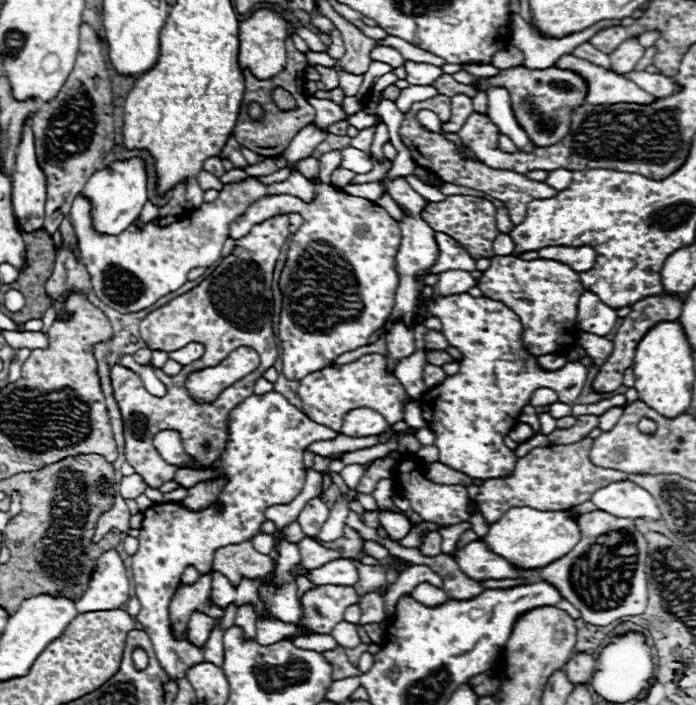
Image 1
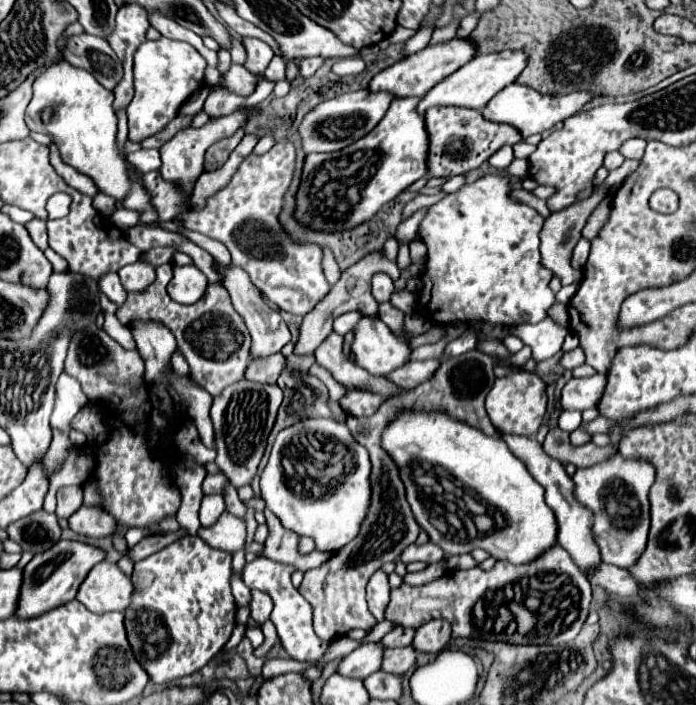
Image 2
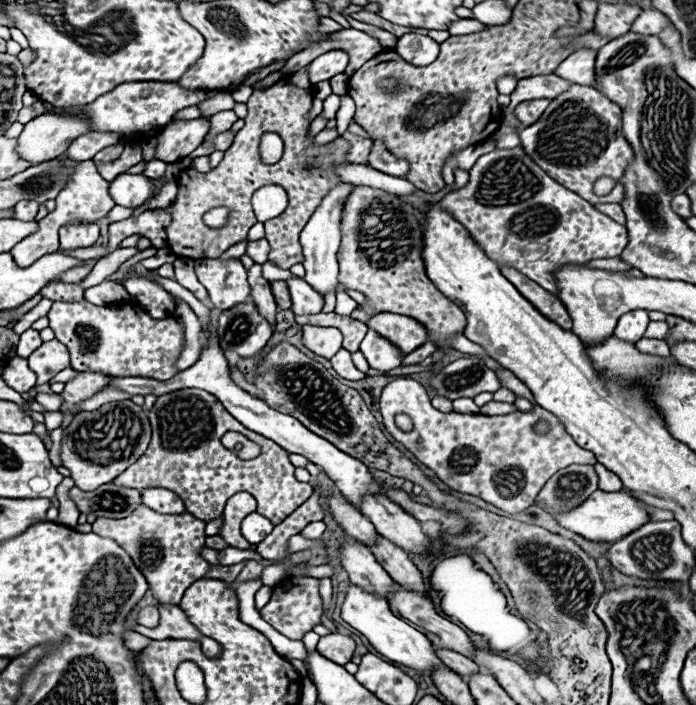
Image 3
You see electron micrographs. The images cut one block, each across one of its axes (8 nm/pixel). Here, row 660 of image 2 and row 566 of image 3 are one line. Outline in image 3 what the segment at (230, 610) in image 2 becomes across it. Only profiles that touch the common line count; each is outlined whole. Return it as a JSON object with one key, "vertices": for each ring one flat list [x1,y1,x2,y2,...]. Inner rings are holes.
{"vertices":[[140,504,138,510,134,510,128,518,122,518,122,520,96,518,96,522,92,524,92,532,104,538,112,538,120,546,124,546,124,550,130,554,134,564,146,576,154,592,154,598,158,602,178,604,184,590,192,582,204,578,204,574,210,568,210,564,204,562,204,558,200,558,198,554,198,550,204,548,204,540,206,540,204,526,206,526,204,522,200,522,198,518,192,518,192,514,188,512,156,514,154,510]]}

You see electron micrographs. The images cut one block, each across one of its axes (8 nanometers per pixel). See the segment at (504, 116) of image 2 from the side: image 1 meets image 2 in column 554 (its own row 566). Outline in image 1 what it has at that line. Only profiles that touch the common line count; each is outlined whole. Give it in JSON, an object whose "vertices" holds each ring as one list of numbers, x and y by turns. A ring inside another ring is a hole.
{"vertices":[[108,550,98,558,92,572,92,580,82,598,76,600,76,610,96,612,96,610,116,610,124,606,130,598,130,580,126,576,126,566,116,550]]}

